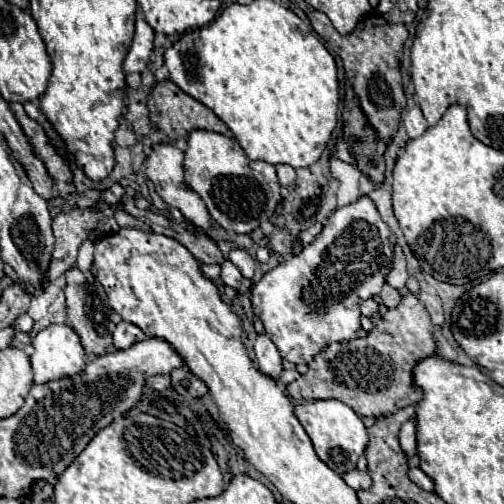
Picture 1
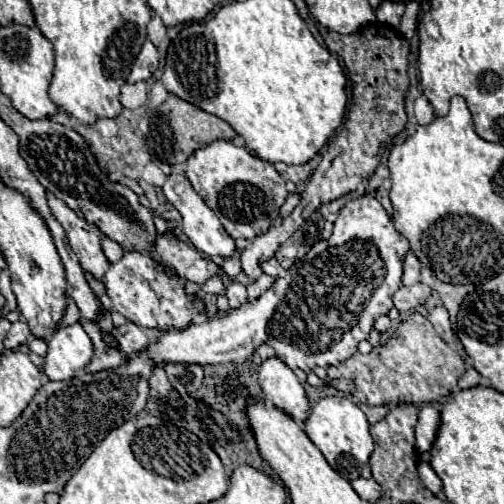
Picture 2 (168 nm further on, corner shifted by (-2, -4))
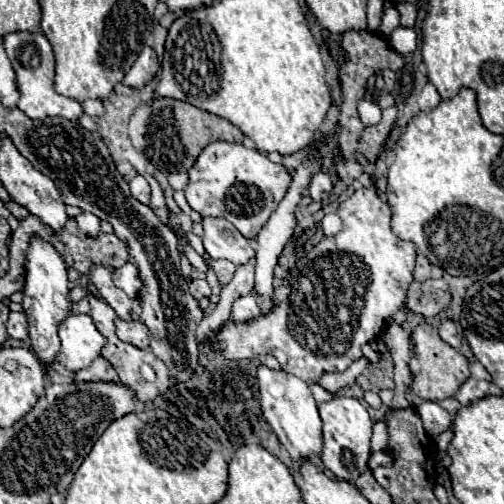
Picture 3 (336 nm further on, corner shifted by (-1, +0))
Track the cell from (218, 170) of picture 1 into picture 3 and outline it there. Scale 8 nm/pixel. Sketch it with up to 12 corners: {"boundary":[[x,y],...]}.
{"boundary":[[210,143],[184,193],[256,239],[292,181],[242,143]]}

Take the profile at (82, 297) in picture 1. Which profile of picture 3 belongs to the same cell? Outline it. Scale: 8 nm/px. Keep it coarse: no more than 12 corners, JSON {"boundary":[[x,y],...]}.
{"boundary":[[104,357],[76,373],[78,383],[110,381],[118,375]]}

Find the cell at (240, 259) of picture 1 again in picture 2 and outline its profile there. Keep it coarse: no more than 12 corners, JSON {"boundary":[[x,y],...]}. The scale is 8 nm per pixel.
{"boundary":[[227,257],[223,271],[229,277],[241,273],[239,257]]}

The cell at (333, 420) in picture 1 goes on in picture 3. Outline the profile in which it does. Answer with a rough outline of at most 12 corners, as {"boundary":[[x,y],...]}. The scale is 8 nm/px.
{"boundary":[[346,395],[318,405],[322,463],[356,481],[368,467],[372,421]]}

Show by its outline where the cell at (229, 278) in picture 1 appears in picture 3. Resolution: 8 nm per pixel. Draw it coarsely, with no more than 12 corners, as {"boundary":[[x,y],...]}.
{"boundary":[[254,295],[234,301],[232,319],[248,323],[260,315]]}

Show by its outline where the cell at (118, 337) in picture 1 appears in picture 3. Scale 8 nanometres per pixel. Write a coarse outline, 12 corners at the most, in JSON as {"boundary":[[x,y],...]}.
{"boundary":[[116,319],[116,335],[134,347],[148,347],[148,327]]}

